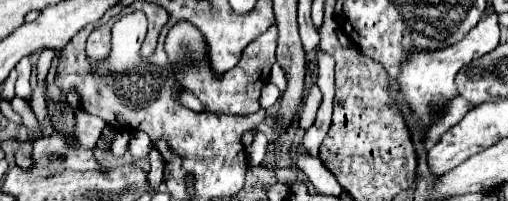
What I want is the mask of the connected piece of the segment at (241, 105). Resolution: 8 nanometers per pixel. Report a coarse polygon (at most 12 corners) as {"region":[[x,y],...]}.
{"region":[[176,23],[164,51],[204,111],[248,115],[276,61],[277,26],[224,75],[192,23]]}

